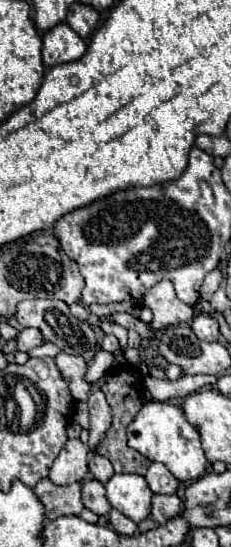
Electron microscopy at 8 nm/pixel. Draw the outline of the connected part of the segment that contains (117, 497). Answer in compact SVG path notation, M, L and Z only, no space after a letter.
M114 474L106 484L106 498L112 508L134 520L136 524L148 518L152 490L144 476L138 474Z

